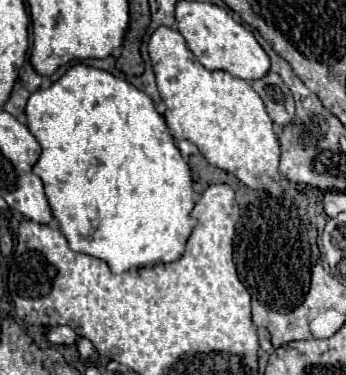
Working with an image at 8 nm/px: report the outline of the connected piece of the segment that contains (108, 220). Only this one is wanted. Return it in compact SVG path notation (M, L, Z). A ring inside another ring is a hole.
M75 64L55 84L51 84L49 88L41 88L41 90L31 94L27 108L25 108L25 116L27 116L27 126L29 126L31 134L37 138L37 142L41 144L41 150L43 150L41 158L37 160L37 164L33 168L33 172L43 180L49 206L51 206L53 216L59 222L61 232L67 238L71 250L83 252L83 254L89 254L93 258L103 260L113 274L123 274L131 268L149 266L149 264L169 264L169 262L175 262L183 256L185 244L187 244L187 240L189 240L189 236L191 236L191 232L197 224L197 220L191 216L193 206L195 206L193 178L191 178L191 170L189 170L187 162L183 160L179 148L175 146L175 140L173 140L173 136L171 136L171 132L165 124L165 118L155 110L153 100L145 92L137 90L133 84L129 84L121 78L115 78L113 74L109 74L105 70L97 70L97 68L91 68L91 66L85 66L85 64Z

